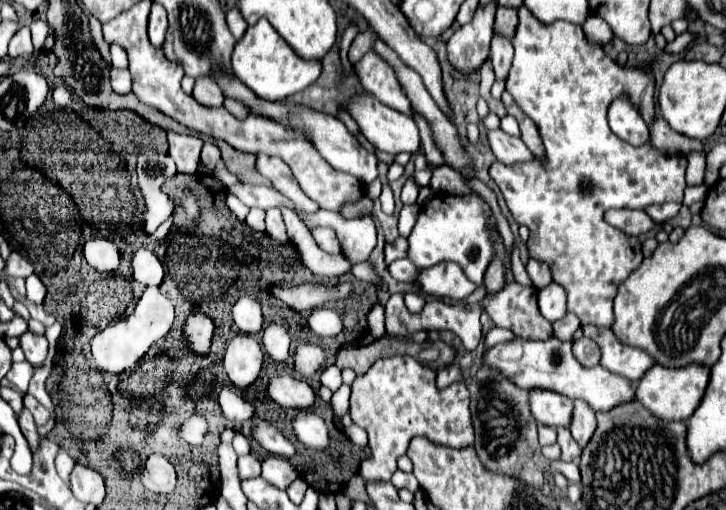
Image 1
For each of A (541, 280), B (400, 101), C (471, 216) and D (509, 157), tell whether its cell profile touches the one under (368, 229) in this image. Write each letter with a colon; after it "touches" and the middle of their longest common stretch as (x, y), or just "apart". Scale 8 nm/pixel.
A: apart
B: apart
C: apart
D: apart

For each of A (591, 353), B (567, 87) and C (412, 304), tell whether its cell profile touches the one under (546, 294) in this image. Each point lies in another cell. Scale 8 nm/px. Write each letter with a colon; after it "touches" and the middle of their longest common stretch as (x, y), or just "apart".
A: apart
B: touches (564, 291)
C: apart

